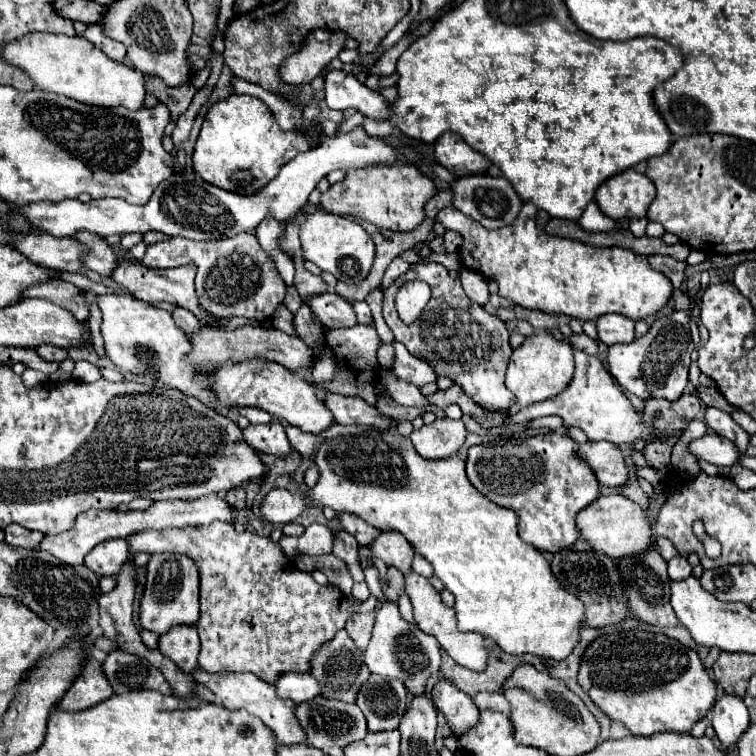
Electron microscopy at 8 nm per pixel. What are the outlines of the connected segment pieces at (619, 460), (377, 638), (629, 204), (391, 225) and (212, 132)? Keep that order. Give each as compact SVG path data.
M586 441L578 445L576 457L584 461L596 475L600 485L620 487L628 479L624 457L618 451L618 445L608 441Z
M383 603L382 609L378 609L376 613L376 625L372 631L370 645L364 651L364 663L376 675L388 679L400 679L414 697L420 697L424 695L432 673L440 671L440 645L436 637L430 637L422 633L414 623L404 621L400 617L396 603Z
M626 169L606 179L594 195L600 211L612 219L632 219L646 217L648 205L656 197L656 187L652 181L634 171Z
M378 163L360 169L348 169L344 181L330 185L320 197L320 207L334 215L360 217L380 229L412 231L424 221L424 203L436 193L434 183L408 163Z
M232 93L210 107L194 147L192 165L196 175L220 189L254 193L272 181L282 165L306 149L310 149L306 137L300 131L282 131L260 99Z

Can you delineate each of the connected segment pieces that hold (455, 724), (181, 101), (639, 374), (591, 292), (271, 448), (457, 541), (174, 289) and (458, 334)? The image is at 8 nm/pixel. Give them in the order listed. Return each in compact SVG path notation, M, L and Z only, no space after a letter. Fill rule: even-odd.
M438 679L432 687L432 699L438 711L446 715L446 721L450 723L452 731L456 735L464 733L468 727L472 727L478 721L478 707L474 705L472 697L462 693L450 679Z
M146 77L146 91L152 93L160 103L164 103L170 109L172 121L166 127L166 135L170 135L176 125L178 115L182 115L188 109L196 89L190 83L184 83L178 87L168 87L160 77Z
M674 311L662 319L656 319L648 333L630 345L612 345L608 351L610 375L622 385L626 391L634 393L640 399L662 397L668 401L676 401L688 383L688 367L690 353L694 351L694 341L690 333L690 313Z
M524 203L518 217L500 229L484 229L456 207L446 207L436 217L446 229L458 231L464 241L458 251L462 267L498 283L498 295L526 309L562 313L596 321L608 313L620 313L634 321L658 313L674 287L668 277L654 271L646 257L622 247L592 247L576 239L548 235L536 225L536 207Z
M272 421L268 425L248 425L242 433L244 441L258 453L286 455L290 449L290 441L280 421Z
M392 431L340 435L322 441L320 447L340 447L340 465L332 461L318 463L320 479L310 489L310 501L320 507L332 507L334 511L356 513L376 529L394 529L402 533L434 567L434 573L444 587L456 597L454 609L460 629L490 637L510 655L532 653L558 661L570 655L578 641L578 627L584 619L582 601L572 597L566 589L560 589L540 551L518 537L516 513L488 501L468 483L464 459L424 459L416 453L408 437Z
M126 257L118 259L118 265L114 267L110 279L122 287L126 287L136 299L142 299L146 303L156 303L156 301L168 301L172 305L184 307L188 311L192 311L202 323L212 323L216 321L214 317L208 317L208 313L204 313L204 309L200 309L198 305L198 297L194 293L194 275L196 275L196 265L184 265L184 267L176 267L176 269L146 269L140 261L130 261Z
M430 263L430 265L412 265L402 277L398 277L388 289L384 289L384 321L386 325L390 327L390 331L394 333L394 339L400 341L402 345L406 345L406 349L414 355L414 357L420 357L422 361L426 361L430 367L434 367L436 375L438 377L450 377L456 385L460 385L464 389L464 393L474 399L478 405L482 405L484 409L490 409L490 411L504 411L504 409L510 409L512 401L516 401L512 397L512 393L506 389L504 385L504 373L506 373L506 365L508 365L508 357L512 353L510 349L510 331L506 329L506 325L498 319L498 315L492 315L488 313L484 307L472 303L464 289L462 289L462 283L456 275L450 275L448 269L444 269L444 265L440 263ZM410 281L424 281L430 285L432 289L432 299L430 303L426 305L426 309L422 311L422 315L406 325L402 323L402 319L398 317L398 311L396 311L396 305L394 305L394 299L396 299L396 293L402 285L410 283Z

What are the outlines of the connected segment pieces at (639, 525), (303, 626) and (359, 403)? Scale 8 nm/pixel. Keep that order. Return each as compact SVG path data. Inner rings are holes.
M614 493L614 495L606 495L606 497L600 495L584 511L580 511L576 515L576 529L578 529L580 537L586 543L590 543L592 551L620 559L626 555L636 555L640 551L648 549L648 545L652 545L656 535L650 529L650 521L652 521L650 515L646 511L642 511L636 503L632 503L630 499L626 499L620 493Z
M212 521L206 527L184 527L164 531L140 531L126 539L132 553L184 553L190 555L200 567L200 619L196 623L200 635L200 667L208 673L242 673L250 671L266 683L276 681L280 673L296 671L304 673L310 667L312 653L320 643L332 639L340 631L346 619L352 615L352 607L344 599L342 591L334 585L318 585L310 573L298 571L288 561L278 543L268 535L254 531L236 533L232 523Z
M326 393L324 405L334 415L334 421L340 425L380 425L388 427L388 419L380 419L380 411L376 411L372 405L362 401L360 397L344 397L338 393Z

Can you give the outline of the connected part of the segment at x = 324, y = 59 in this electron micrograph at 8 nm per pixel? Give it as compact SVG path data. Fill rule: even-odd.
M333 31L326 43L318 43L310 33L304 49L300 49L296 57L284 61L284 69L280 69L280 77L284 77L284 81L288 81L290 85L310 83L324 65L328 65L332 59L340 55L340 51L346 45L346 39L348 39L346 33Z

